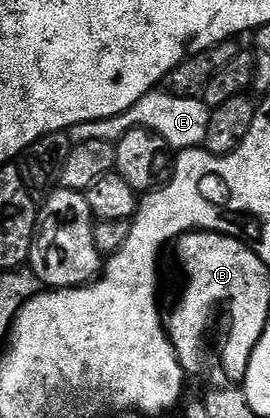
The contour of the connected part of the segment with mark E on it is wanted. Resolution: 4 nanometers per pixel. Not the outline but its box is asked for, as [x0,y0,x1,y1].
[70,91,212,150]

